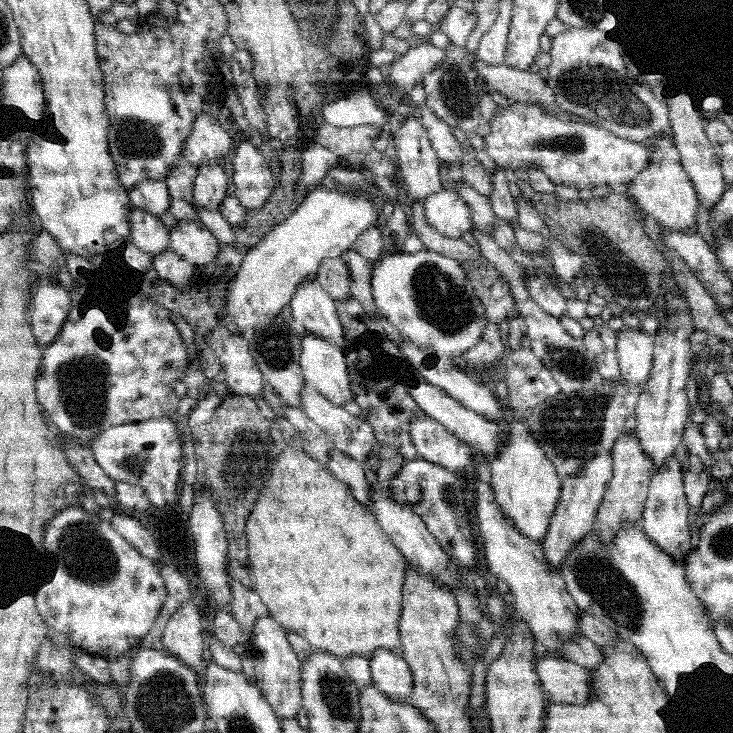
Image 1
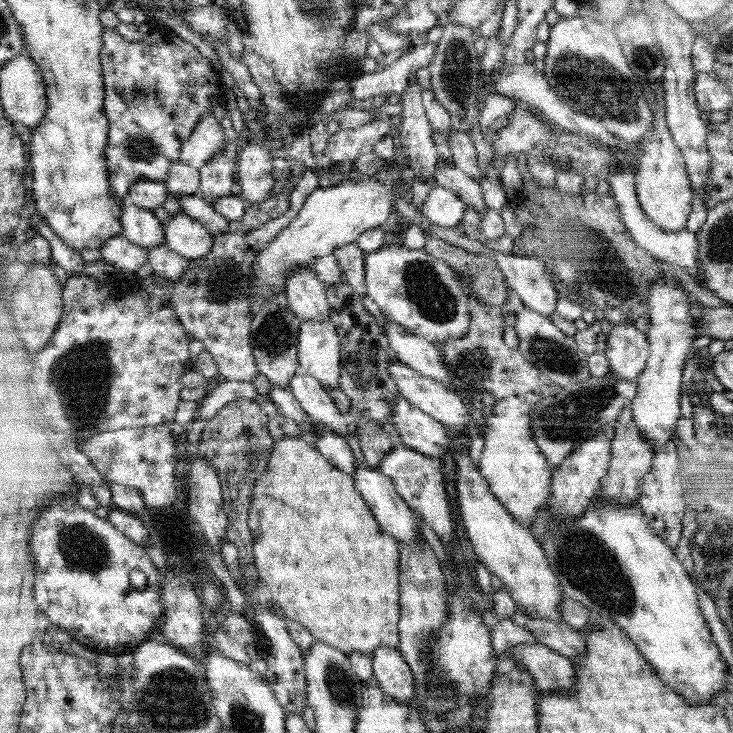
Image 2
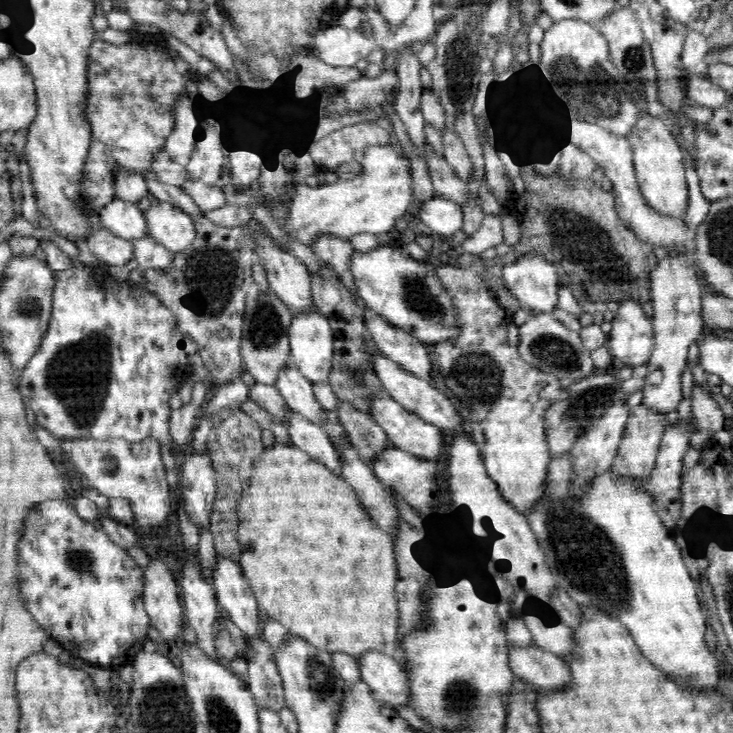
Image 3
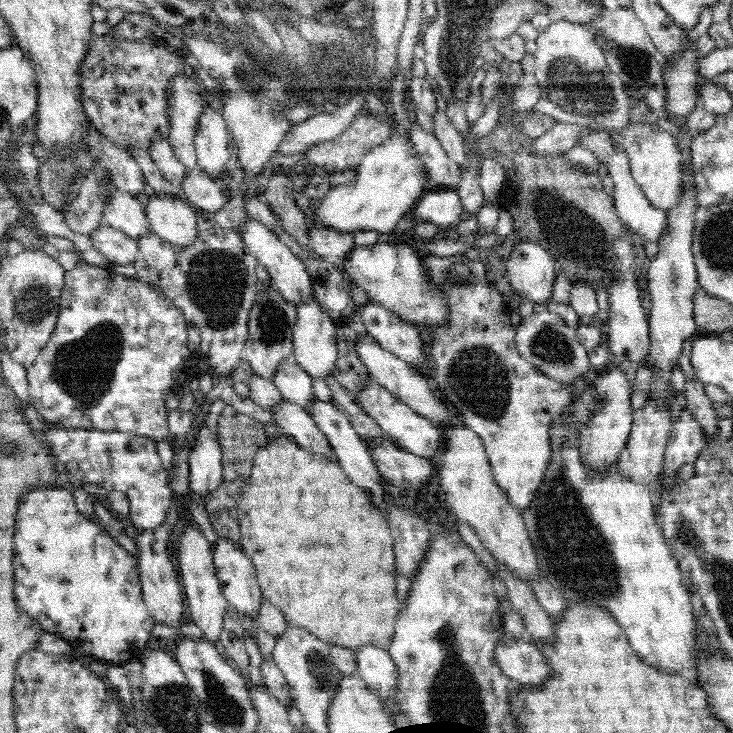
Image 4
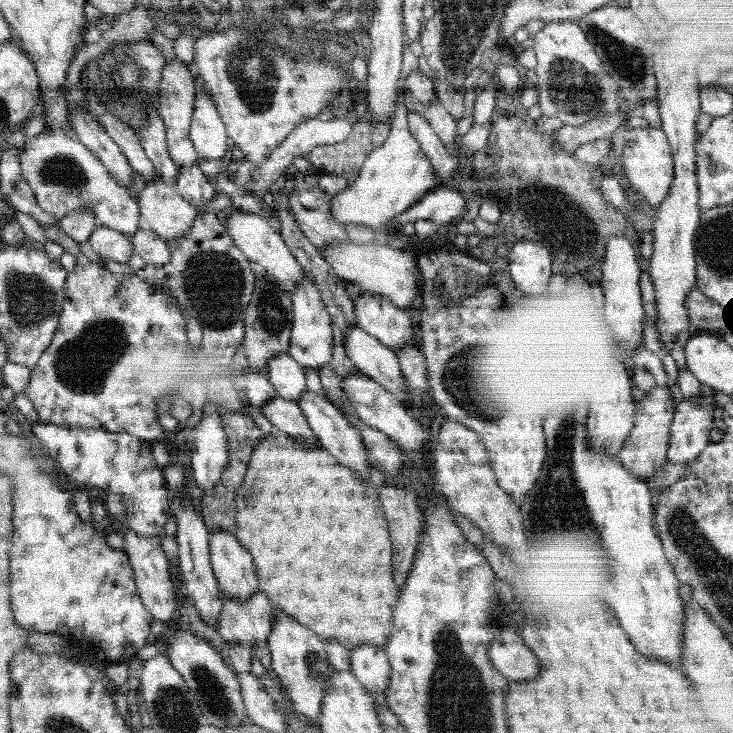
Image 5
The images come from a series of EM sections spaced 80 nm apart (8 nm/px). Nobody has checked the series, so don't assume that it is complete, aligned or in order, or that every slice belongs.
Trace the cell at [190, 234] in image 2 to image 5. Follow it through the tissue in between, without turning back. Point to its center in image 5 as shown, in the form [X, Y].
[162, 209]

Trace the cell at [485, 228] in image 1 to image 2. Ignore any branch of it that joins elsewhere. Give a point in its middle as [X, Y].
[469, 190]

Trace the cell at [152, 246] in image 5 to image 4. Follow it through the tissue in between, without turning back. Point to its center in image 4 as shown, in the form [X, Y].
[158, 254]

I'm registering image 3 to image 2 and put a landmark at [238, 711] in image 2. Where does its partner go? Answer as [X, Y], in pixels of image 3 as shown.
[219, 717]

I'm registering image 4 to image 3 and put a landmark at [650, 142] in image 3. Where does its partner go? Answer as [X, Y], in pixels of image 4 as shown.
[653, 144]

